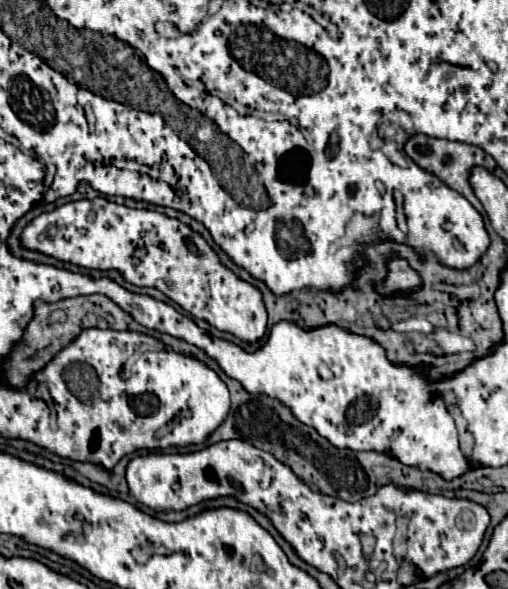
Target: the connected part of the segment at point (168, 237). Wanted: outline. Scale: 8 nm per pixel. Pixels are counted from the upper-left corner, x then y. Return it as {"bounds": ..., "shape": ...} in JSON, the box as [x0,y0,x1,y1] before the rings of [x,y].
{"bounds":[21,196,267,342],"shape":[[[99,196],[93,200],[69,202],[53,212],[39,214],[21,234],[29,250],[39,250],[61,262],[83,268],[119,270],[135,286],[155,286],[195,318],[231,332],[245,342],[255,342],[265,334],[267,312],[261,290],[237,278],[205,238],[177,218],[155,210],[135,210]]]}

